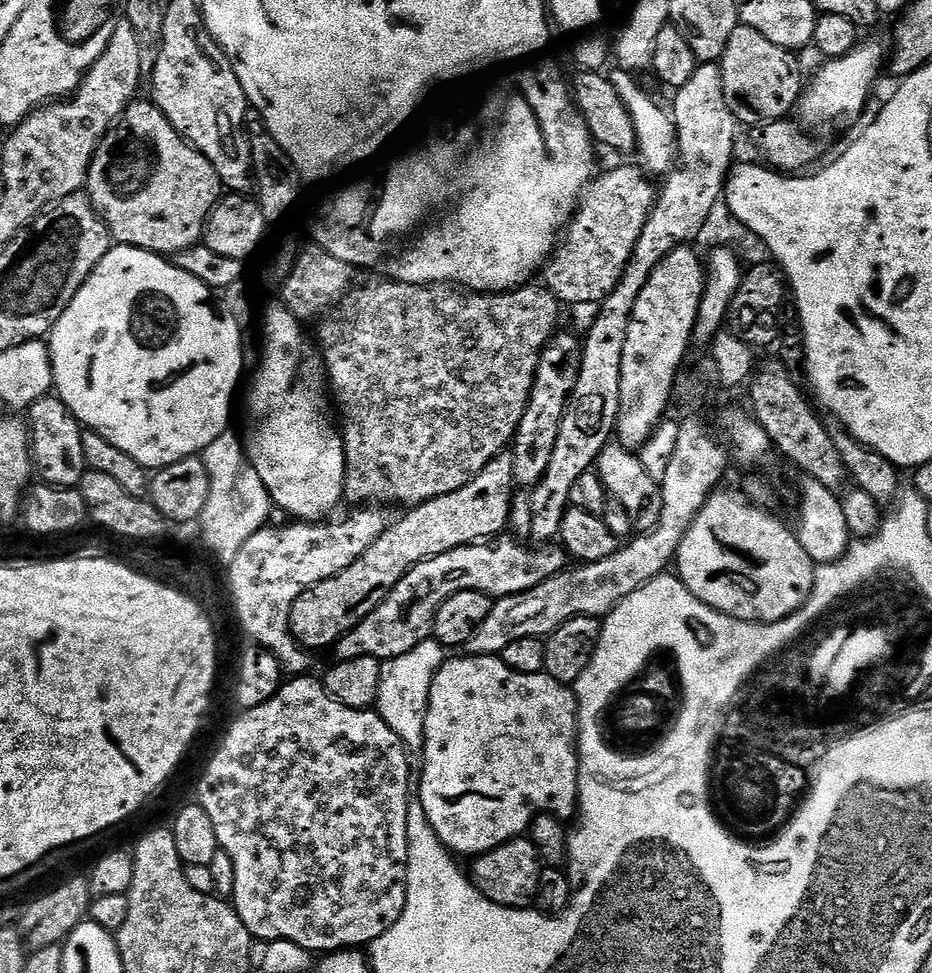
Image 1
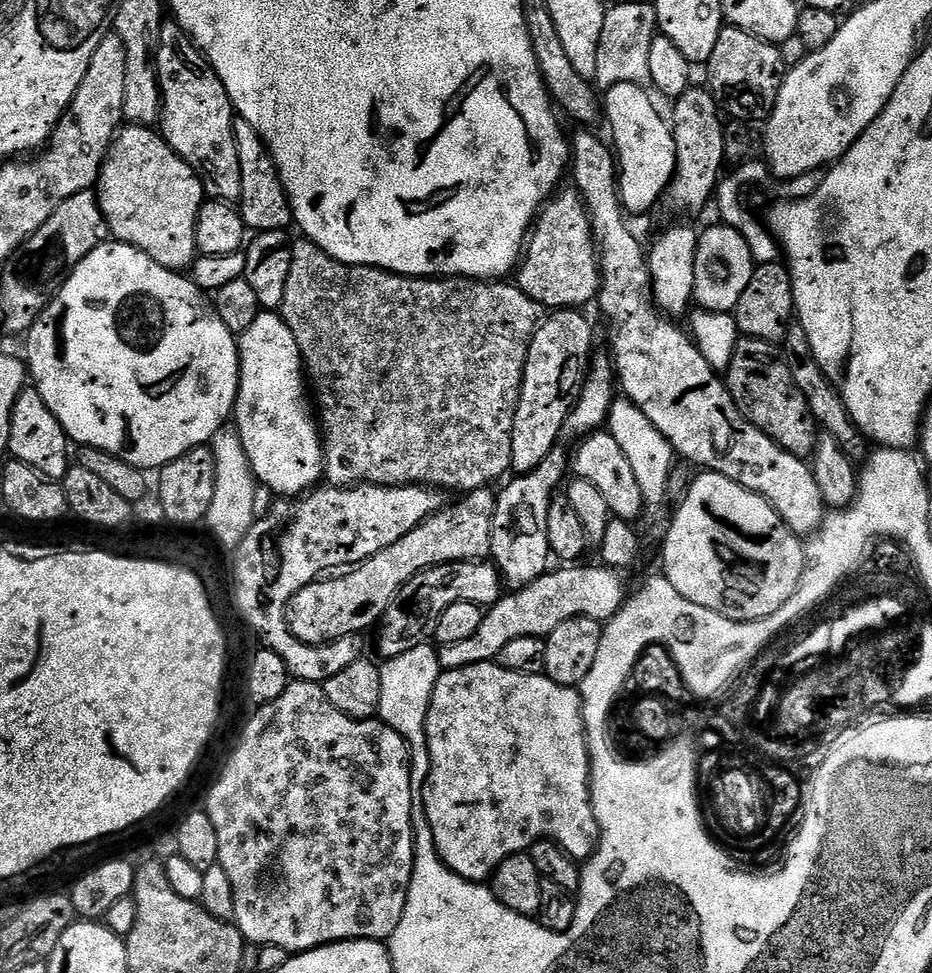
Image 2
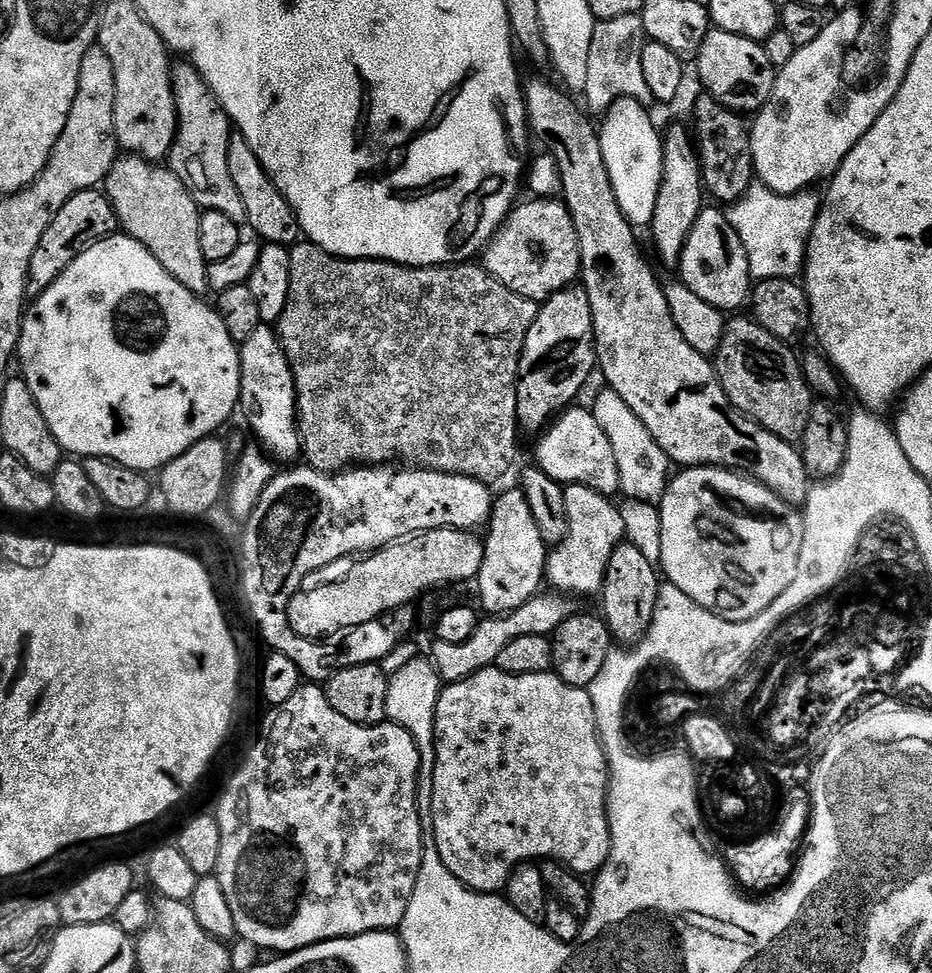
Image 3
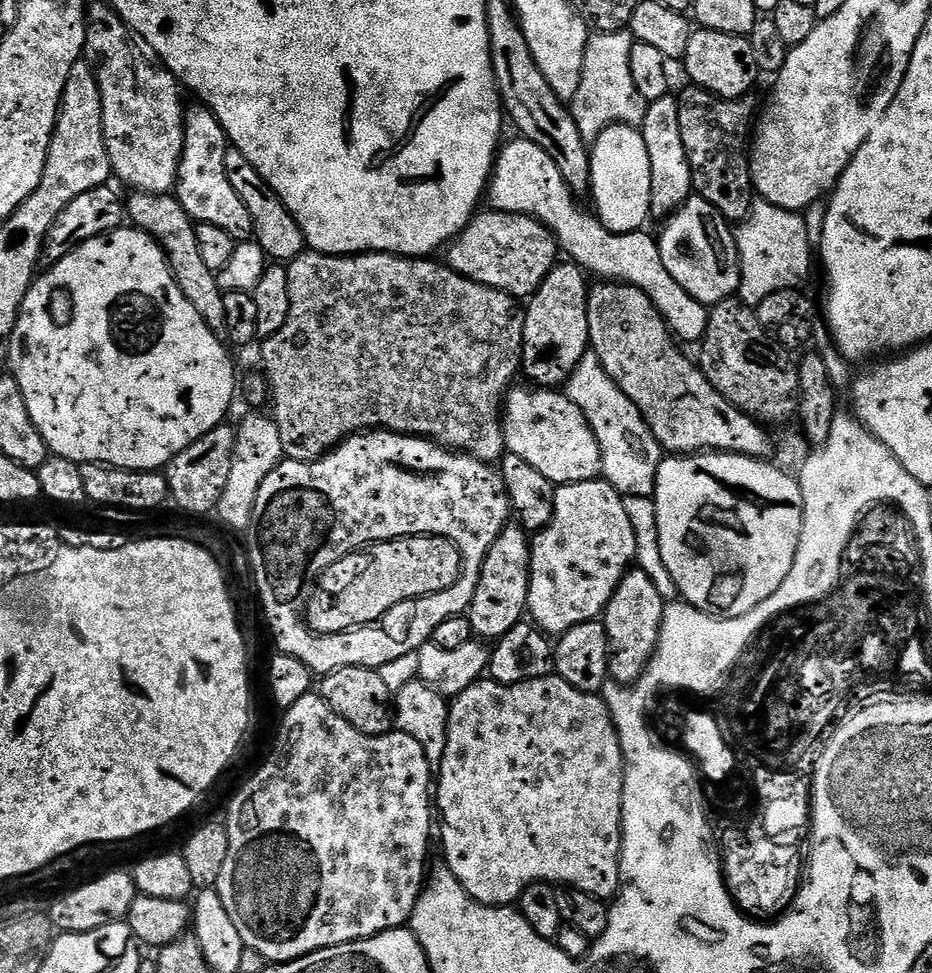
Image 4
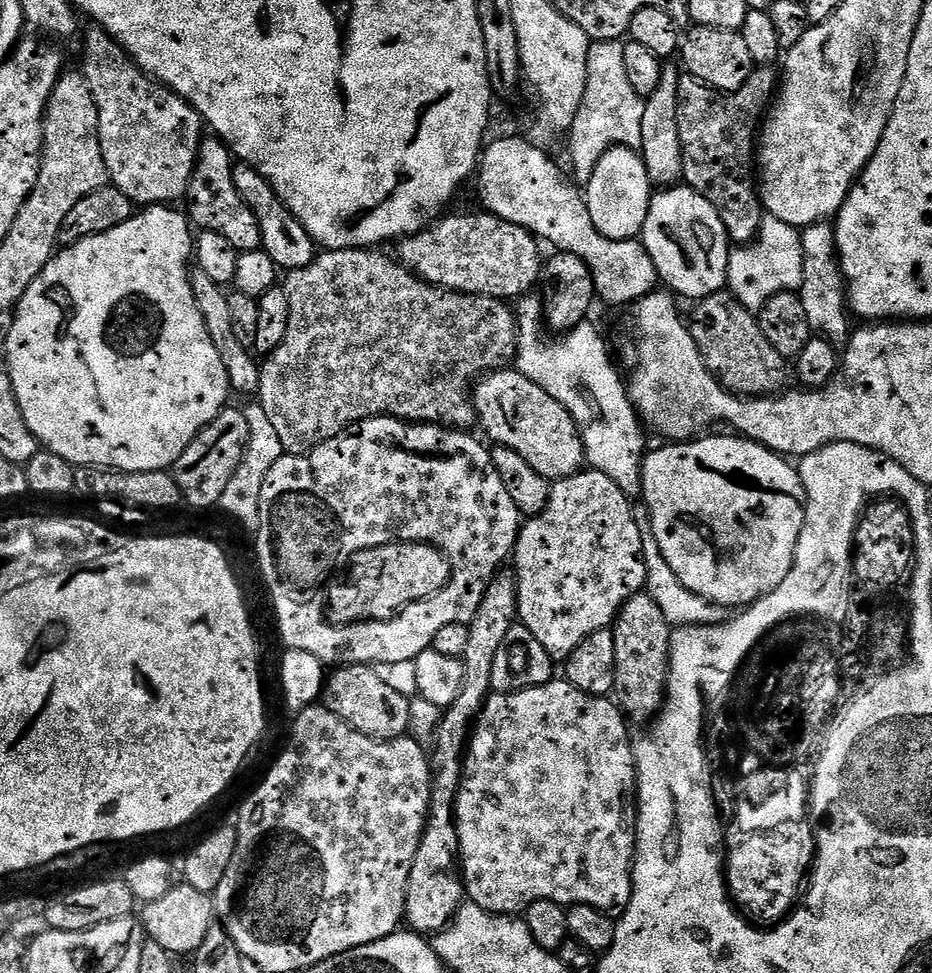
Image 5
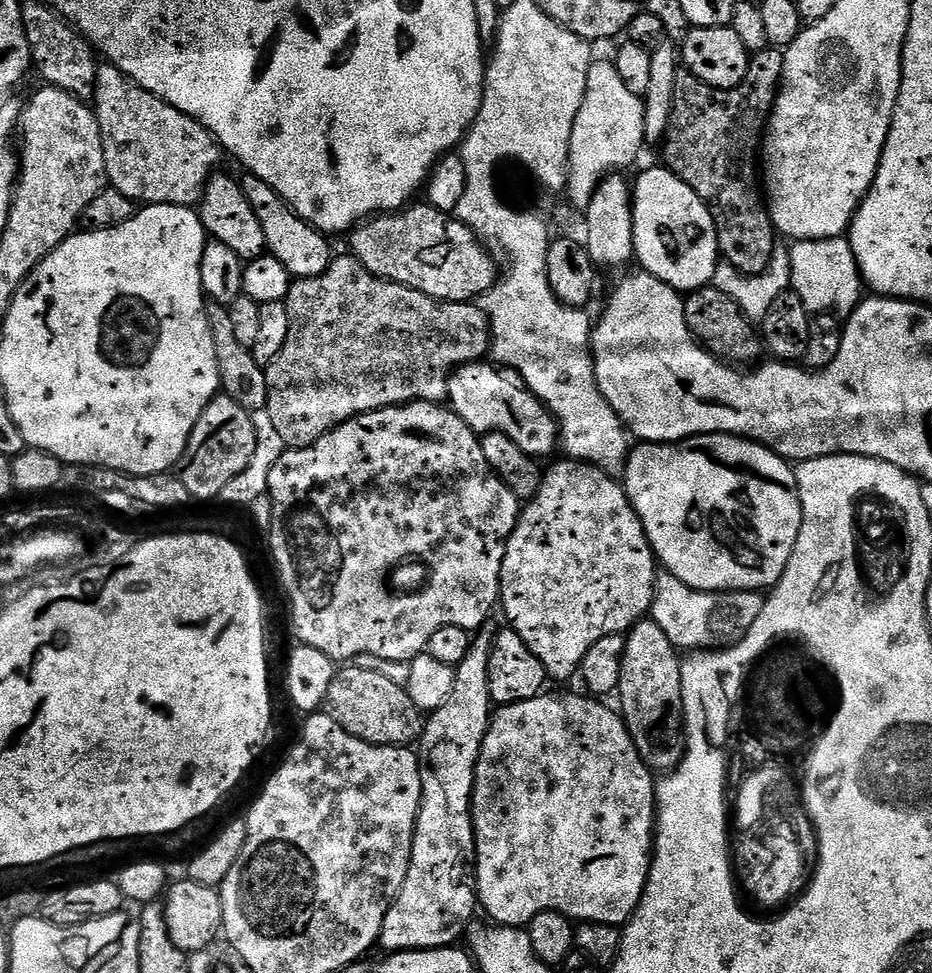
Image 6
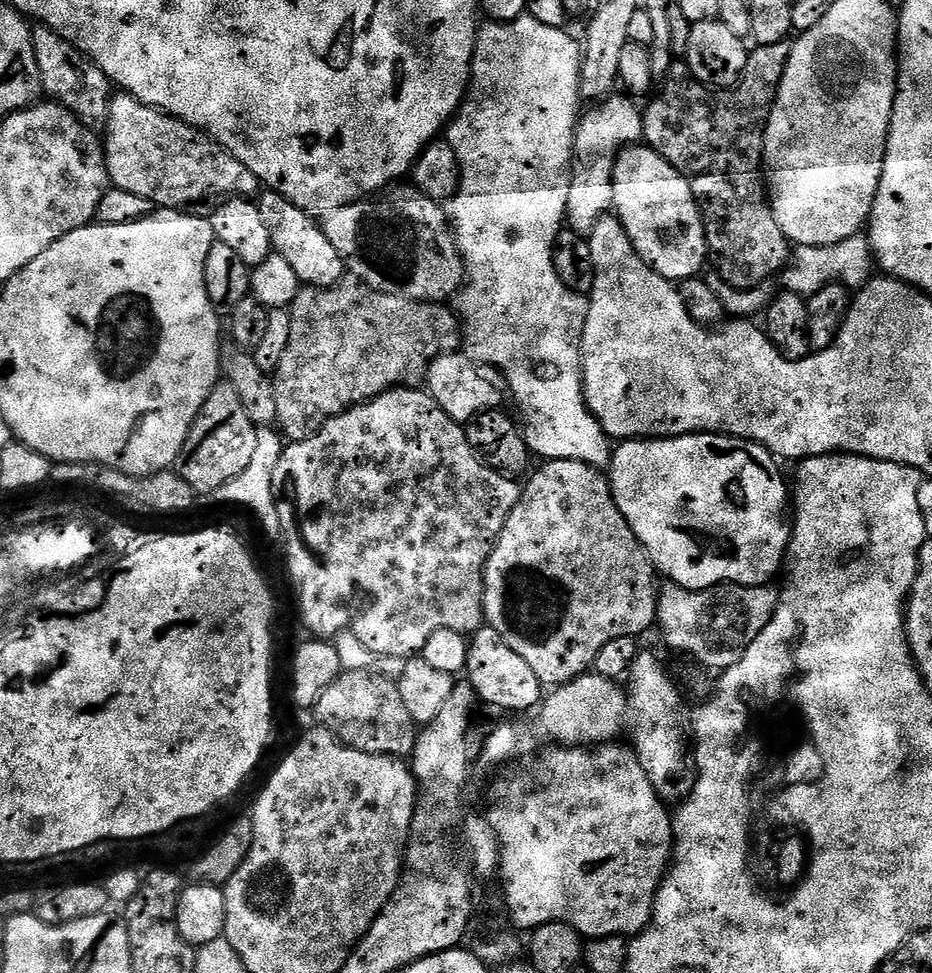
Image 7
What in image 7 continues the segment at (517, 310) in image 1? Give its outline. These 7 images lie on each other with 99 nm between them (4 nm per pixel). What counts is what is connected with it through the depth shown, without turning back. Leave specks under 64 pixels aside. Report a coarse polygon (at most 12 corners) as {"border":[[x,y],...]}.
{"border":[[301,287],[272,376],[292,442],[462,348],[447,303]]}

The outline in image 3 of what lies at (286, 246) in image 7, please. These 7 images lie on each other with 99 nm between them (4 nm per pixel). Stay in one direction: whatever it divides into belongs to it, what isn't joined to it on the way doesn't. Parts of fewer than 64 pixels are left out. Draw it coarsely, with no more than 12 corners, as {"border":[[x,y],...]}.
{"border":[[233,135],[230,174],[246,224],[264,244],[291,246],[300,223],[288,199]]}

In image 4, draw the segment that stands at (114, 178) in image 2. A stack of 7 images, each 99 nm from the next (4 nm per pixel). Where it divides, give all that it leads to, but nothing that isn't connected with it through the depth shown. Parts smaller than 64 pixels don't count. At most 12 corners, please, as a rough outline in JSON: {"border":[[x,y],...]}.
{"border":[[136,192],[126,216],[156,239],[186,302],[217,334],[225,292],[172,194]]}

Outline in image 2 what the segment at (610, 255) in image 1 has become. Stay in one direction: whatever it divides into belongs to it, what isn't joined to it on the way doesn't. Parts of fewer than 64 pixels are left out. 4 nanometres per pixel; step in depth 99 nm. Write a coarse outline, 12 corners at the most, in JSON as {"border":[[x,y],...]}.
{"border":[[579,192],[540,209],[514,283],[548,310],[600,295]]}

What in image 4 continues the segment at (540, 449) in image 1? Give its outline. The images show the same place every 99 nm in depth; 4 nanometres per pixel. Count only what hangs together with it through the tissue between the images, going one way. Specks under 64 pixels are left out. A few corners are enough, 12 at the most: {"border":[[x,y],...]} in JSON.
{"border":[[560,262],[524,308],[523,375],[567,385],[589,355],[590,280]]}

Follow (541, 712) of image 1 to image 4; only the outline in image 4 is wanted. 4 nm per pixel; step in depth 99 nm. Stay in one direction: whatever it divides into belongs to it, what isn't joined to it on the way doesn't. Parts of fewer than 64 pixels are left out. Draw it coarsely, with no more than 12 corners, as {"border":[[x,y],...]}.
{"border":[[561,676],[451,697],[434,780],[473,900],[620,891],[626,769]]}

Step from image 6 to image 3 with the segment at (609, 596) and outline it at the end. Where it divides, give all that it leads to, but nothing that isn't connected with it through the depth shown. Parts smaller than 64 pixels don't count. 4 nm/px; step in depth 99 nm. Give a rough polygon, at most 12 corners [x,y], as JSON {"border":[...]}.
{"border":[[581,484],[564,494],[564,537],[546,580],[568,598],[604,586],[625,543],[609,497]]}

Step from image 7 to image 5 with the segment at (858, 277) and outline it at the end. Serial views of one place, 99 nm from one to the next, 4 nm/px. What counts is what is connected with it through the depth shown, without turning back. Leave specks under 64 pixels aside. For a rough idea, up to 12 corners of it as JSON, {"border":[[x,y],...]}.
{"border":[[836,229],[800,236],[798,295],[813,330],[839,345],[850,309]]}

